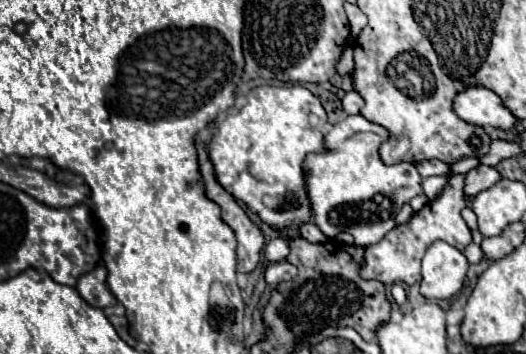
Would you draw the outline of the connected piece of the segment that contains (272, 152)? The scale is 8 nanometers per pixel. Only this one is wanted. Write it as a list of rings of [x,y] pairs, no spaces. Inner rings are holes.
[[[263,85],[247,94],[247,102],[237,114],[229,114],[219,122],[219,128],[209,142],[209,160],[213,164],[217,182],[229,194],[233,194],[237,200],[243,200],[253,212],[257,212],[263,222],[275,228],[285,228],[297,218],[311,222],[301,162],[309,152],[323,152],[323,134],[317,130],[317,126],[311,126],[311,122],[325,122],[325,110],[307,88]]]

